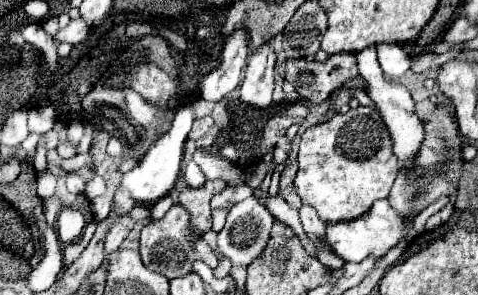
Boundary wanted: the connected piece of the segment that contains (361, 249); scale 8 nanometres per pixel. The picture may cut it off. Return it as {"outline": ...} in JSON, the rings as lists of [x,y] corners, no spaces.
{"outline":[[[379,199],[375,205],[355,221],[339,221],[339,223],[327,223],[327,235],[325,243],[331,245],[331,249],[345,261],[363,261],[365,257],[381,259],[387,251],[397,247],[401,241],[411,241],[415,237],[413,231],[413,219],[407,215],[395,211],[389,205],[389,199]]]}

